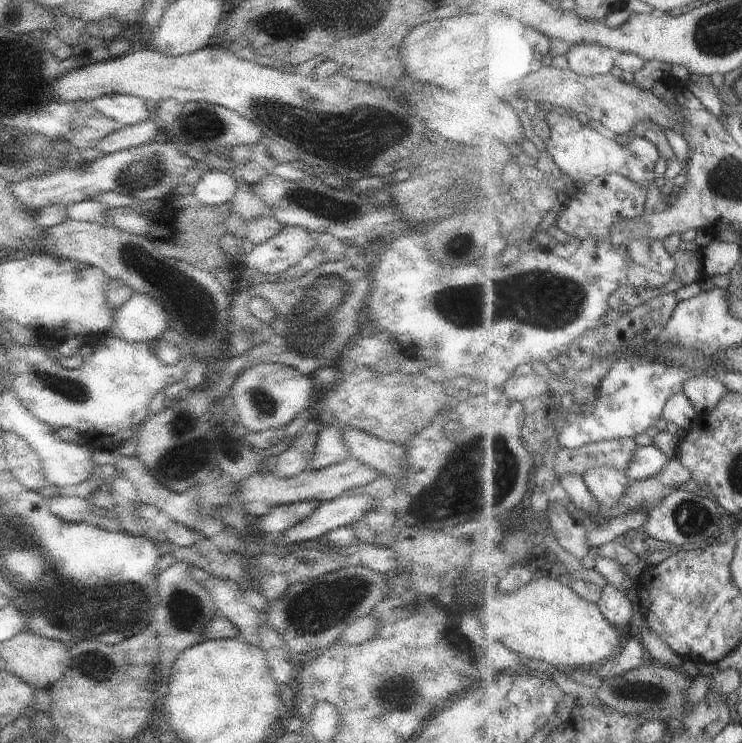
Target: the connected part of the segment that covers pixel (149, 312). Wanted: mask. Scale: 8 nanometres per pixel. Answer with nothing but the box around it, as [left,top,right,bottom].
[108,292,170,342]

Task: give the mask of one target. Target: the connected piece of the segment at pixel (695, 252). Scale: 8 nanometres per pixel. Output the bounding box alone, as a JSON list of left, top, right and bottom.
[666,242,704,292]

